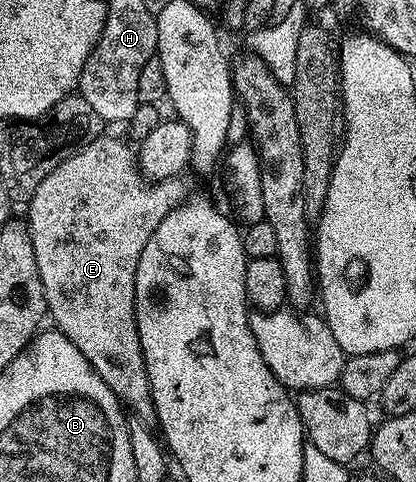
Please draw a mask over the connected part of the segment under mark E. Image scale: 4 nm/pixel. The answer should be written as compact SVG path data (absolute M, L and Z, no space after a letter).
M104 133L92 145L65 159L29 196L28 226L32 249L36 249L36 269L40 269L40 285L44 285L44 301L53 326L66 334L84 353L96 373L116 393L123 408L135 420L155 418L152 385L148 385L148 369L140 349L140 333L136 325L136 265L140 253L148 245L148 237L156 233L156 225L187 198L185 178L148 181L140 170L139 160L130 152L125 138L113 139Z

